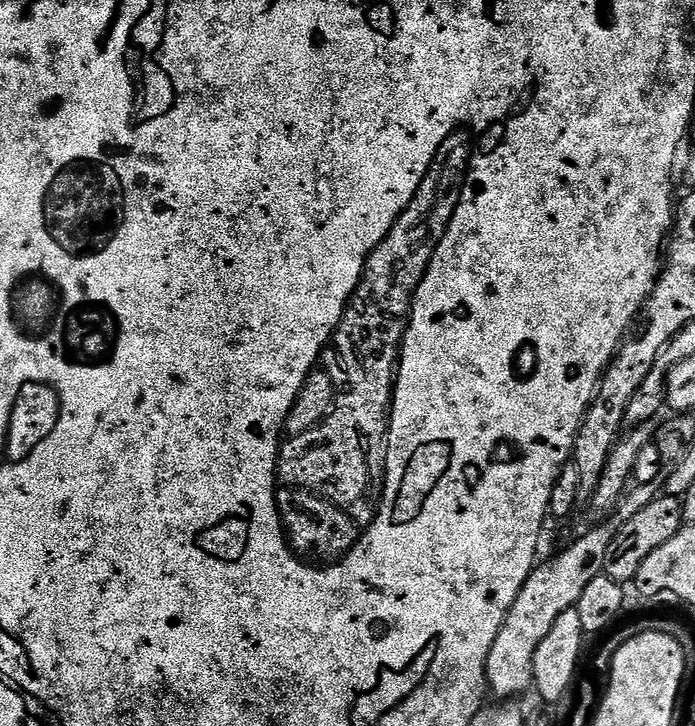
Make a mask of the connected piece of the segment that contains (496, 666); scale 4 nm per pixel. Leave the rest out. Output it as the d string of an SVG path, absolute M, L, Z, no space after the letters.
M612 526L592 528L585 536L578 537L569 548L562 549L553 560L548 560L545 564L544 561L537 563L533 568L531 574L526 578L522 590L518 590L518 598L514 598L514 606L510 606L510 610L502 622L502 630L498 630L498 638L494 638L494 646L490 646L490 654L486 658L486 674L491 695L496 695L496 698L520 698L516 696L522 695L527 688L533 687L534 654L538 650L542 638L546 638L546 634L550 634L550 626L554 626L554 622L558 622L558 614L575 608L578 598L582 598L582 590L586 590L586 586L590 586L590 582L594 582L594 578L603 573L606 550L610 550L610 542L615 533L616 528Z

